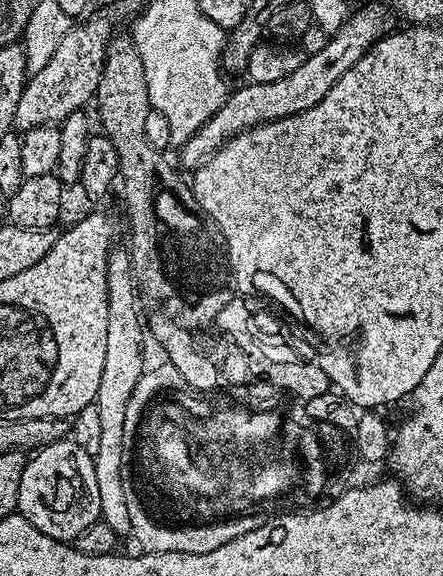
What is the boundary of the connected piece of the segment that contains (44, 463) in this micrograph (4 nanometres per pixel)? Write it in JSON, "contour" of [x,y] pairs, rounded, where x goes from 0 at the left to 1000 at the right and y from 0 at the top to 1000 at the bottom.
{"contour":[[[160,764],[124,767],[79,783],[54,804],[36,863],[41,891],[68,903],[86,924],[160,943],[226,899],[221,833],[212,833],[208,797],[210,790]]]}

